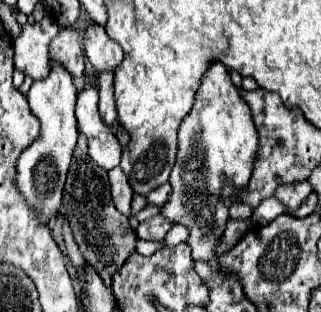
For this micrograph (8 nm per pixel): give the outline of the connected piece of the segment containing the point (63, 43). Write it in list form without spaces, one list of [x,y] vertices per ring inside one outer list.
[[[67,26],[49,44],[49,58],[59,62],[75,80],[85,76],[85,54],[79,34]]]

